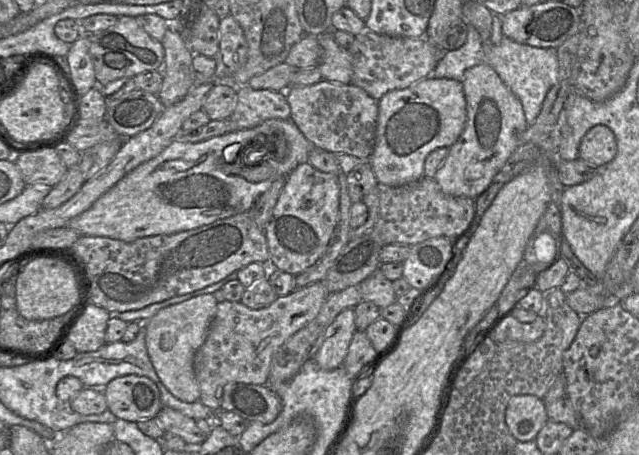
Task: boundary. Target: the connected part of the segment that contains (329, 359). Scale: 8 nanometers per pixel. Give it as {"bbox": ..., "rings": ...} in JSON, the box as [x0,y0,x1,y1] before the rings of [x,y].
{"bbox":[313,308,355,370],"rings":[[[346,308],[337,315],[326,330],[313,357],[318,366],[325,370],[342,366],[355,332],[354,308]]]}

